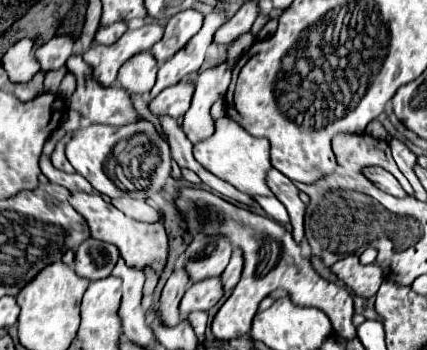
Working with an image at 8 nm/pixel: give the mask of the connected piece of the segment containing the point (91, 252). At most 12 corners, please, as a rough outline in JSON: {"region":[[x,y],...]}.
{"region":[[87,239],[77,247],[75,273],[89,281],[111,275],[115,245]]}

